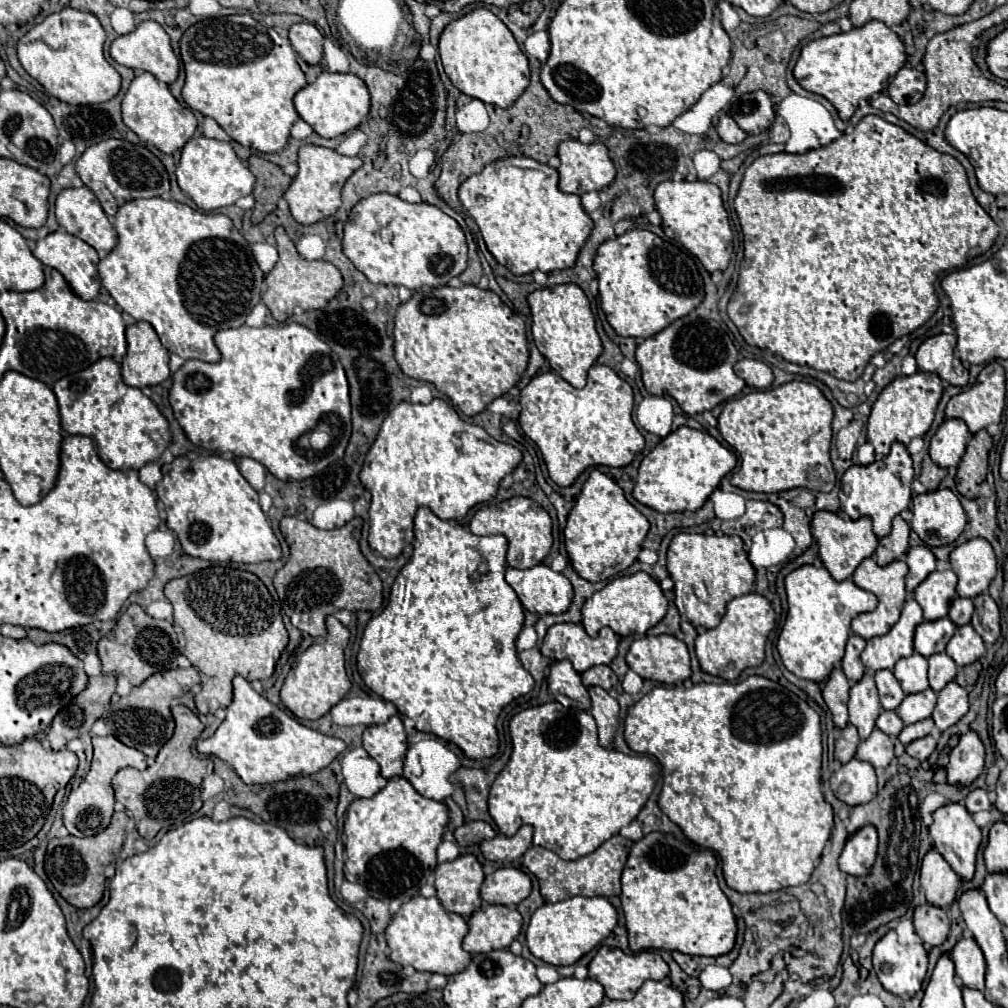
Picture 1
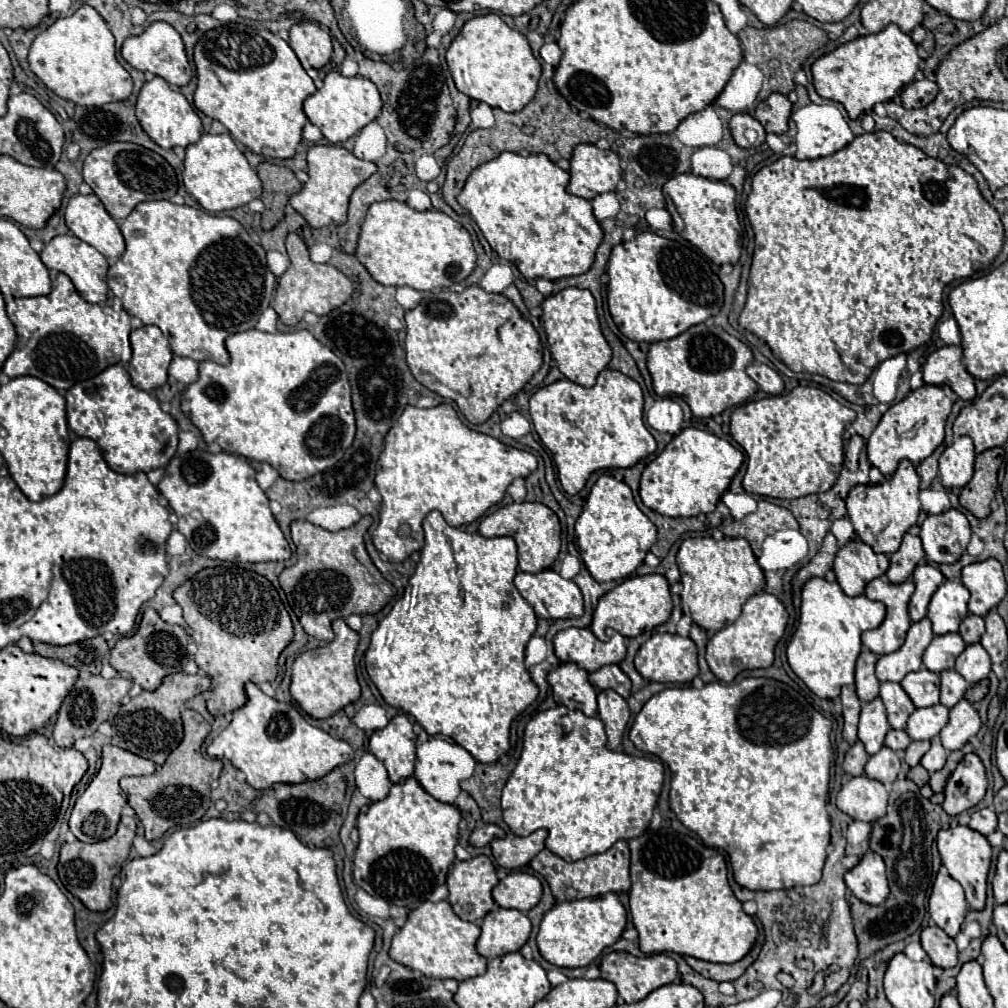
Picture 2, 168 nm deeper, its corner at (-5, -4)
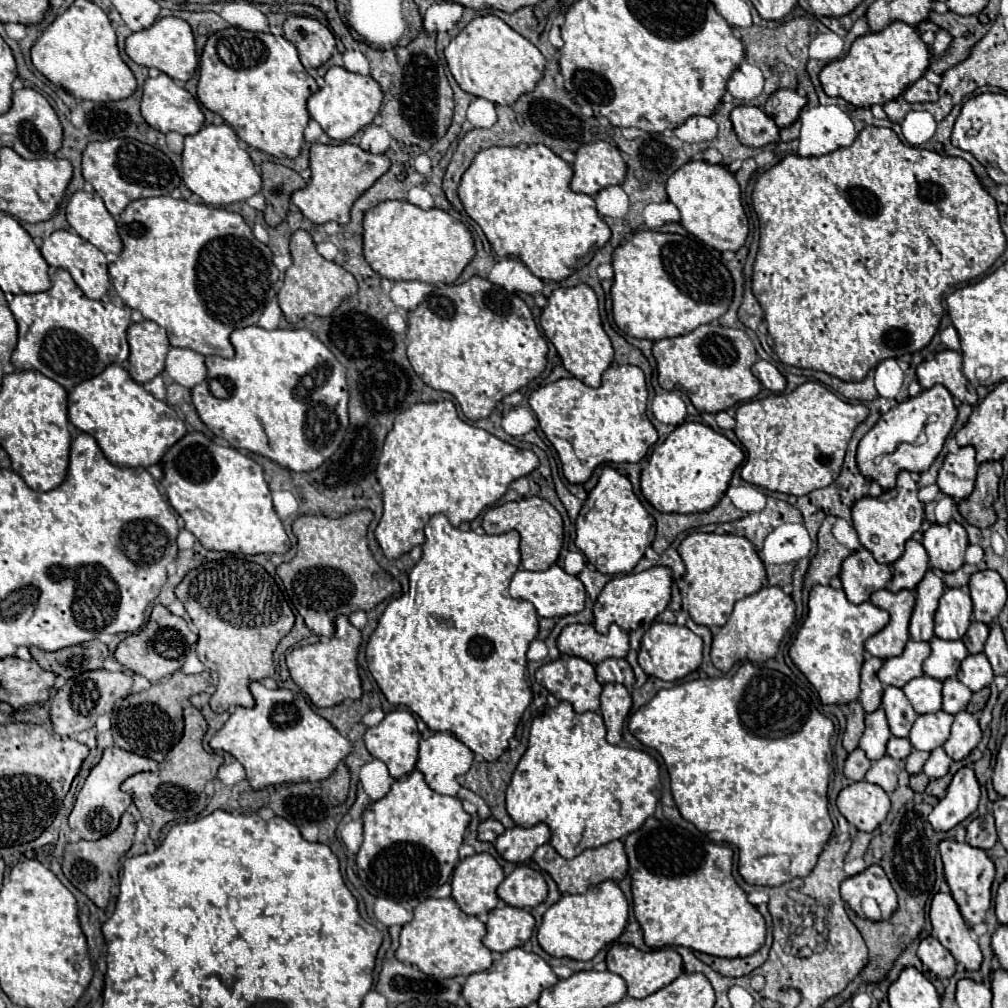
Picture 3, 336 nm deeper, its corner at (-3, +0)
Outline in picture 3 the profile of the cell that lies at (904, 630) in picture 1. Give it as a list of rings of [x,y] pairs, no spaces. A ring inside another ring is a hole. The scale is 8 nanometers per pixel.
[[[909,641],[903,655],[899,657],[891,657],[883,663],[881,671],[879,671],[879,681],[883,683],[883,687],[903,687],[907,681],[921,677],[923,675],[923,661],[929,657],[931,649],[929,643],[923,641]]]

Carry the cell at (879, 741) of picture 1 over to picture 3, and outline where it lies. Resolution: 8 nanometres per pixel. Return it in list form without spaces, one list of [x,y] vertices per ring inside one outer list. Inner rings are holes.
[[[885,755],[871,765],[865,779],[873,785],[879,785],[885,793],[893,793],[897,787],[897,773],[899,773],[897,761],[893,761],[889,755]]]

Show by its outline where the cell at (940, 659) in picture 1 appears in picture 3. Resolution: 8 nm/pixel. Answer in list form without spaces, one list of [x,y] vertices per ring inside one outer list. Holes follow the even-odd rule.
[[[955,677],[943,683],[943,711],[945,713],[957,715],[959,711],[967,707],[969,699],[971,699],[971,691],[965,689],[965,685],[961,685],[961,681],[957,681]]]

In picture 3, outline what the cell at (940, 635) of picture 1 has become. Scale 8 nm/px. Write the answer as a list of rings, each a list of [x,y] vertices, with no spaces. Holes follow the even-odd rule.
[[[935,637],[931,641],[931,655],[923,663],[923,671],[925,671],[925,675],[929,675],[937,681],[945,681],[945,679],[957,675],[961,661],[967,655],[969,653],[967,653],[963,641],[943,641],[943,639]]]

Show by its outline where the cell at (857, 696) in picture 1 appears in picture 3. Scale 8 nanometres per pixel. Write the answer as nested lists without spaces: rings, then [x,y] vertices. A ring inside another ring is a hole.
[[[877,709],[875,713],[867,713],[865,715],[865,733],[859,741],[859,747],[865,751],[865,755],[871,761],[881,759],[885,755],[889,737],[891,737],[891,731],[889,731],[887,719],[885,719],[885,711]]]

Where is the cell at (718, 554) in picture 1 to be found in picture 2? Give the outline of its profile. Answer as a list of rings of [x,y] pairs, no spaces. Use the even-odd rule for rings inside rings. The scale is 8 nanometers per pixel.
[[[713,537],[685,539],[677,553],[677,565],[683,585],[681,599],[689,607],[691,619],[707,631],[719,631],[731,625],[739,617],[743,603],[765,587],[763,569],[759,567],[749,541],[741,537],[723,537],[721,541],[715,541]]]

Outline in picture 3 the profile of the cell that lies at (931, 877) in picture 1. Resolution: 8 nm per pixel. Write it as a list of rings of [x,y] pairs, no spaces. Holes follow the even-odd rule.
[[[937,893],[933,897],[929,915],[933,923],[933,933],[939,939],[939,943],[967,971],[977,971],[983,963],[983,955],[977,941],[971,939],[969,927],[961,917],[951,893]]]

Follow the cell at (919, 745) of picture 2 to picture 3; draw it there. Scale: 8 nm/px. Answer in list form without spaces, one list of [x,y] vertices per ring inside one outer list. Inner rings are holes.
[[[911,751],[911,755],[907,757],[907,773],[909,775],[915,775],[915,773],[919,773],[921,769],[923,769],[923,765],[925,765],[925,761],[929,759],[929,753],[921,753],[921,751]]]

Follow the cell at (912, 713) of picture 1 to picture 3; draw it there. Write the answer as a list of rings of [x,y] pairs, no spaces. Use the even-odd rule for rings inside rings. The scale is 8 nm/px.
[[[945,711],[919,715],[911,729],[909,741],[915,749],[931,753],[933,749],[941,747],[949,739],[951,723],[953,723],[953,715],[949,715]]]

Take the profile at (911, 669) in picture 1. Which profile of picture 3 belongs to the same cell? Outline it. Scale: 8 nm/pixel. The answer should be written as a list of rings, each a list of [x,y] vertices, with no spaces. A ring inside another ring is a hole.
[[[923,675],[923,677],[909,681],[903,687],[903,693],[911,701],[913,709],[919,715],[925,715],[925,713],[941,711],[941,687],[943,687],[941,681]]]

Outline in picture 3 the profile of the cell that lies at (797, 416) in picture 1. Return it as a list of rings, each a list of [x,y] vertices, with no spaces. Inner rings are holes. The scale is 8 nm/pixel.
[[[809,381],[799,385],[793,393],[779,393],[779,395],[769,395],[765,399],[755,399],[747,401],[737,409],[735,421],[735,435],[739,437],[741,445],[747,451],[747,461],[741,469],[741,479],[769,489],[769,491],[781,491],[789,495],[805,495],[811,493],[813,489],[821,489],[831,485],[843,465],[843,457],[849,445],[849,439],[859,423],[863,423],[869,415],[869,409],[863,403],[849,403],[837,397],[833,391],[829,391],[825,385],[817,381]]]

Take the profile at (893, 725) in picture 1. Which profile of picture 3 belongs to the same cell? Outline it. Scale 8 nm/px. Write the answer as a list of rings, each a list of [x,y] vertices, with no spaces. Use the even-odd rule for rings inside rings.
[[[891,737],[889,745],[887,745],[887,755],[893,759],[905,759],[911,753],[911,743],[907,739],[899,739],[899,737]]]

